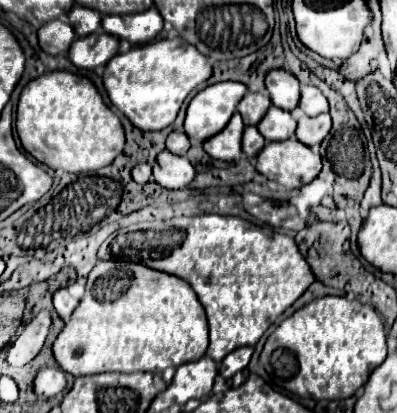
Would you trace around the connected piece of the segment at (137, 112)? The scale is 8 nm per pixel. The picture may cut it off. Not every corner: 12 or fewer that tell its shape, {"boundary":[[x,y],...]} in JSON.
{"boundary":[[192,44],[116,54],[102,82],[140,130],[174,122],[212,76]]}

